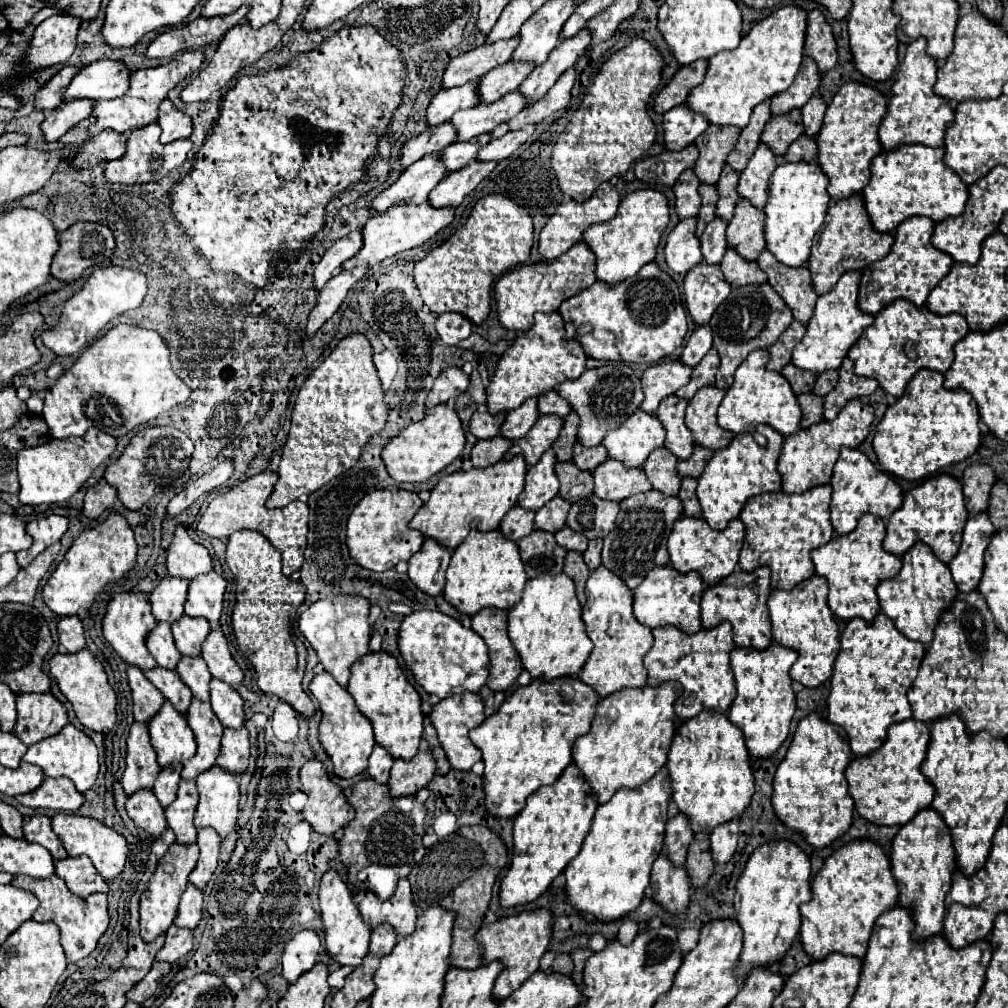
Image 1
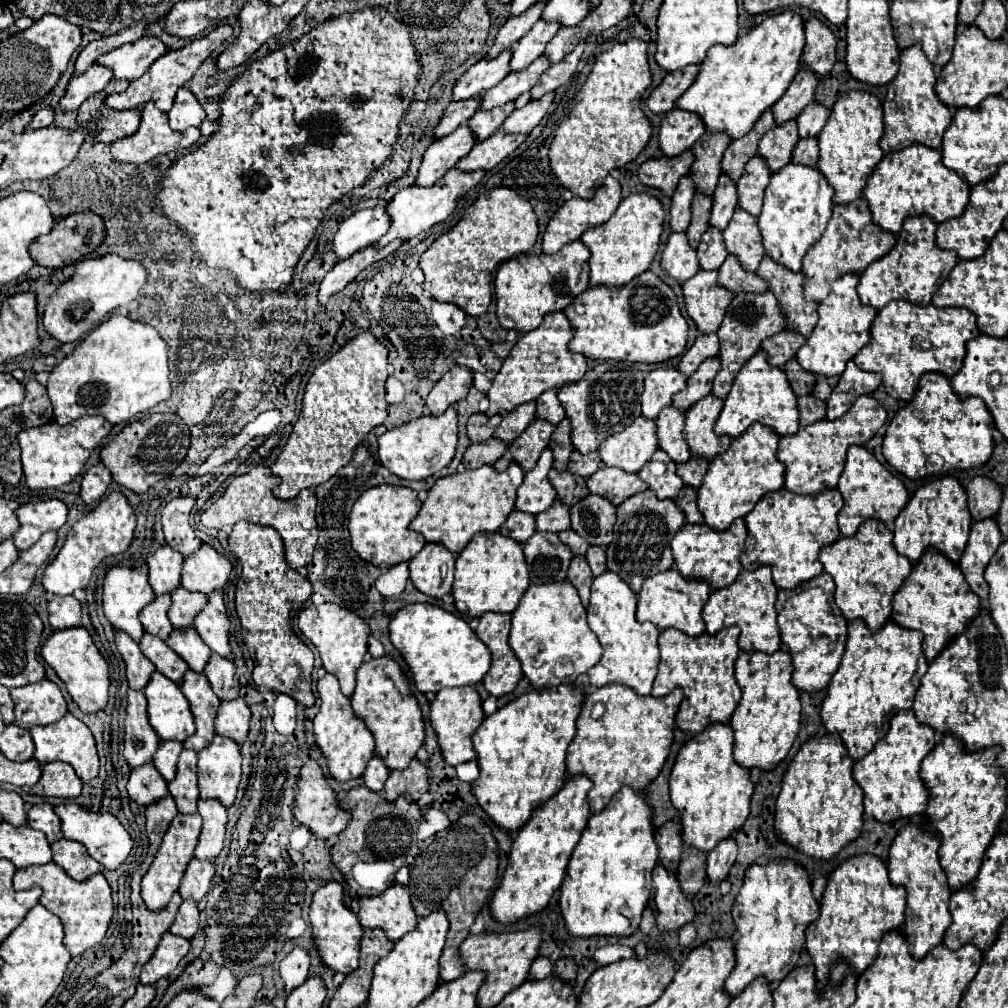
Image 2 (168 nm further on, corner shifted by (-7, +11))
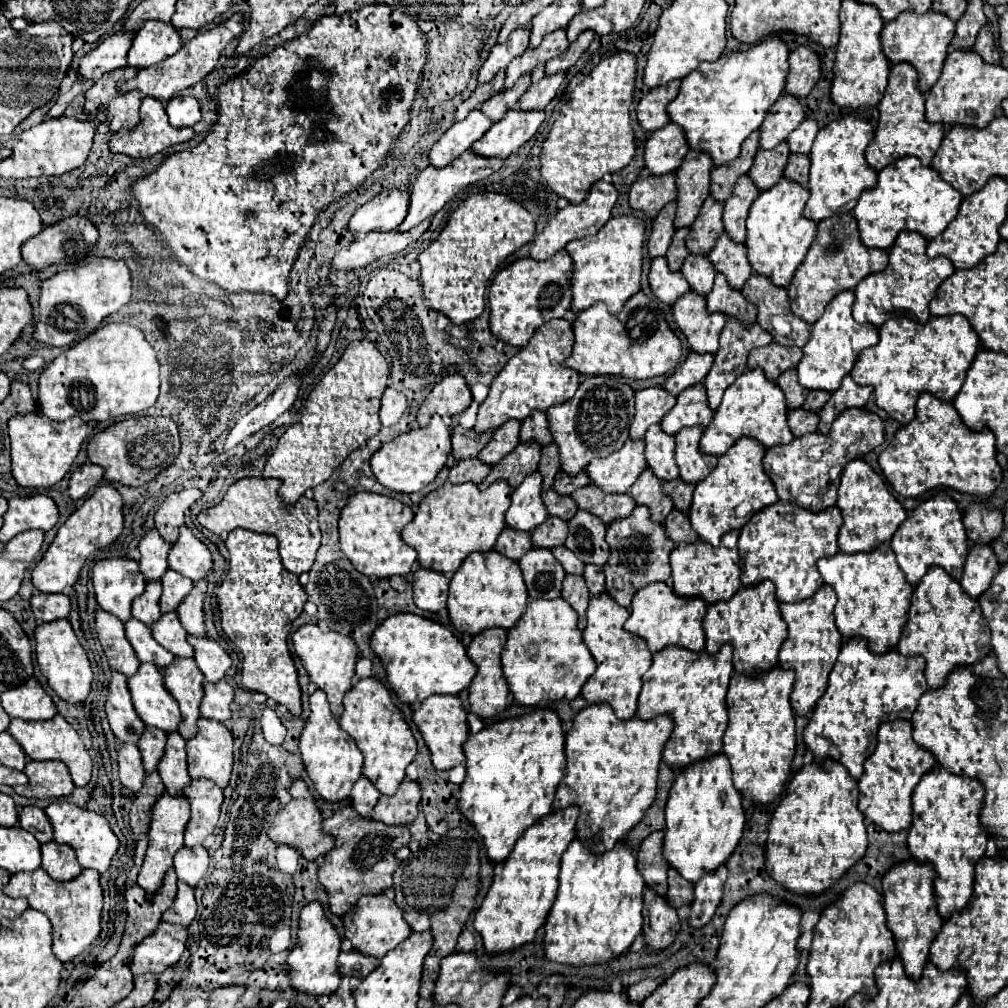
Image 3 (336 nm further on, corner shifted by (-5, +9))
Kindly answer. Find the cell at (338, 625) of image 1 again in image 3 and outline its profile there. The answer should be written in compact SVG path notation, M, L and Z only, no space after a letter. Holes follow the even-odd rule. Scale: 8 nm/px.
M318 623L302 625L296 633L292 633L292 641L294 641L296 655L304 661L304 667L310 675L310 681L316 683L322 691L326 691L328 701L330 701L330 709L334 711L336 717L340 717L344 711L342 699L344 699L346 691L352 687L354 665L358 659L356 641L350 639L348 635L342 635L342 633L332 631L332 629L322 631L322 627Z

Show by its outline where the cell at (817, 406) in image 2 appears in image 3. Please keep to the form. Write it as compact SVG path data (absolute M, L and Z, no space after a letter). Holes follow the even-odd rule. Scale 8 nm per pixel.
M790 409L788 411L788 425L790 425L790 431L800 437L804 433L810 433L810 431L816 431L818 429L818 413L814 411L806 411L806 409Z

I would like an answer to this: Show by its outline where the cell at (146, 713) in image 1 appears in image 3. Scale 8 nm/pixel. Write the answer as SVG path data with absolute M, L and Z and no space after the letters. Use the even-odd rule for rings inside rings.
M106 611L96 613L96 631L98 639L102 643L102 649L108 657L108 663L114 671L132 677L138 673L140 661L134 655L134 649L130 647L130 641L126 639L124 623L116 619L114 615L106 615Z

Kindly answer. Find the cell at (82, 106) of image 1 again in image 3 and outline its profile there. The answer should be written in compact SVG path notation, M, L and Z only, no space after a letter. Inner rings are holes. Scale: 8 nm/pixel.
M114 33L106 37L96 49L80 59L78 77L82 81L96 83L104 73L126 67L126 53L130 49L132 37L134 33Z

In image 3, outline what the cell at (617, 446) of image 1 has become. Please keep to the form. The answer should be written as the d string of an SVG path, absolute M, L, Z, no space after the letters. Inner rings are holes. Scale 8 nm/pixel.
M628 439L620 451L614 451L614 455L592 459L586 467L590 481L606 493L626 493L646 469L644 449L642 439Z

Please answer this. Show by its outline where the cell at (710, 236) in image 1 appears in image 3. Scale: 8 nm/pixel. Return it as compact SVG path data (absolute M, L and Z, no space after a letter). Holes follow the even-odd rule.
M690 255L682 269L680 269L686 277L686 281L690 283L690 287L702 295L708 295L714 283L714 267L710 267L710 259L708 255Z

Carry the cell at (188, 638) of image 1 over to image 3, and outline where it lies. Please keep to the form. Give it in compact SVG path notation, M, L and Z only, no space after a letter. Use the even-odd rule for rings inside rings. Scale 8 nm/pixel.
M168 569L166 575L162 577L162 587L164 587L164 591L160 597L160 611L166 615L166 613L178 609L182 599L192 591L194 583L186 577L182 577L180 573Z

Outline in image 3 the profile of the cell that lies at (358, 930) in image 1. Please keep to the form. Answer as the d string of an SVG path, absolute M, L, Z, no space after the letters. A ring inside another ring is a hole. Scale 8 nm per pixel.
M310 901L308 905L304 905L300 913L298 941L288 955L288 971L292 975L292 987L312 995L334 993L342 983L342 975L338 971L340 945L342 937L338 935L338 929L324 917L324 907L318 901Z

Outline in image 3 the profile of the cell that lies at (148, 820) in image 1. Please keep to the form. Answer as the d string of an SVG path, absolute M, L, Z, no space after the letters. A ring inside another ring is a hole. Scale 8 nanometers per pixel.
M122 743L118 745L118 763L120 763L120 781L132 793L138 793L144 787L146 771L142 767L142 755L136 745Z

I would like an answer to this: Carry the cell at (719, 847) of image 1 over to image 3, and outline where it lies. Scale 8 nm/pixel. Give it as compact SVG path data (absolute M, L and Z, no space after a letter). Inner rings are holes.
M708 871L696 883L692 913L690 913L690 919L688 919L690 925L692 927L706 925L712 919L720 899L722 899L722 881L720 881L716 871Z

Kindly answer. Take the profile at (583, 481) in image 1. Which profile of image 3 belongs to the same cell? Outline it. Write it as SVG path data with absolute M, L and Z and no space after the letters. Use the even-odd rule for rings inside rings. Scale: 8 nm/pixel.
M550 489L550 491L542 493L542 499L544 499L544 505L550 515L562 517L566 521L570 521L574 517L574 511L578 511L578 505L574 503L574 499L570 495L558 495Z

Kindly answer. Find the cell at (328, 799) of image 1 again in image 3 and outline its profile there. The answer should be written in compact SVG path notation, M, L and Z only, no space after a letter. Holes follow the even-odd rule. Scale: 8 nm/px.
M296 779L290 787L290 795L292 795L292 801L278 811L276 819L272 821L272 825L268 827L266 833L278 845L282 845L282 843L294 845L306 859L318 859L320 855L326 855L334 847L334 839L330 839L330 835L326 835L322 831L322 813L318 811L316 799L312 797L306 781Z

